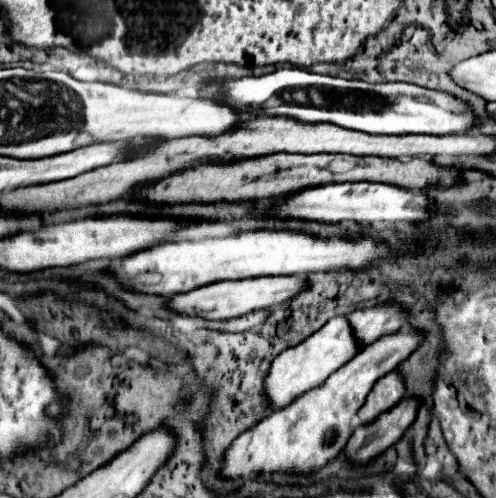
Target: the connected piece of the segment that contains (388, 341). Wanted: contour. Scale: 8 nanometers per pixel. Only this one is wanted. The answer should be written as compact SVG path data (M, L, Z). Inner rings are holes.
M408 330L382 336L380 340L362 348L344 368L336 370L322 388L314 388L304 396L296 398L286 408L280 408L260 420L256 428L240 434L236 444L224 454L226 464L222 474L228 478L248 476L250 472L312 472L322 468L330 458L334 458L348 442L352 430L352 416L364 404L374 382L384 374L392 372L400 362L404 362L424 340L424 332Z

